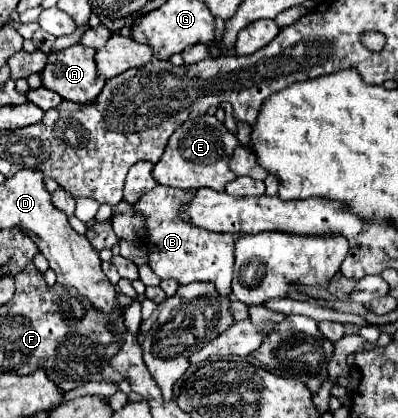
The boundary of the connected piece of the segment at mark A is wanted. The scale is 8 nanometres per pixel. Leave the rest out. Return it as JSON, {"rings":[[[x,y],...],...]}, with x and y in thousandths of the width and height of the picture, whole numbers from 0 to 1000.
{"rings":[[[188,105],[188,110],[173,110],[173,115],[143,124],[143,129],[128,129],[118,139],[118,158],[103,172],[108,211],[133,215],[158,239],[178,239],[178,244],[193,244],[193,249],[234,244],[249,230],[249,220],[259,215],[259,206],[264,206],[264,187],[244,182],[234,134],[239,134],[239,120],[214,115],[209,105]]]}

